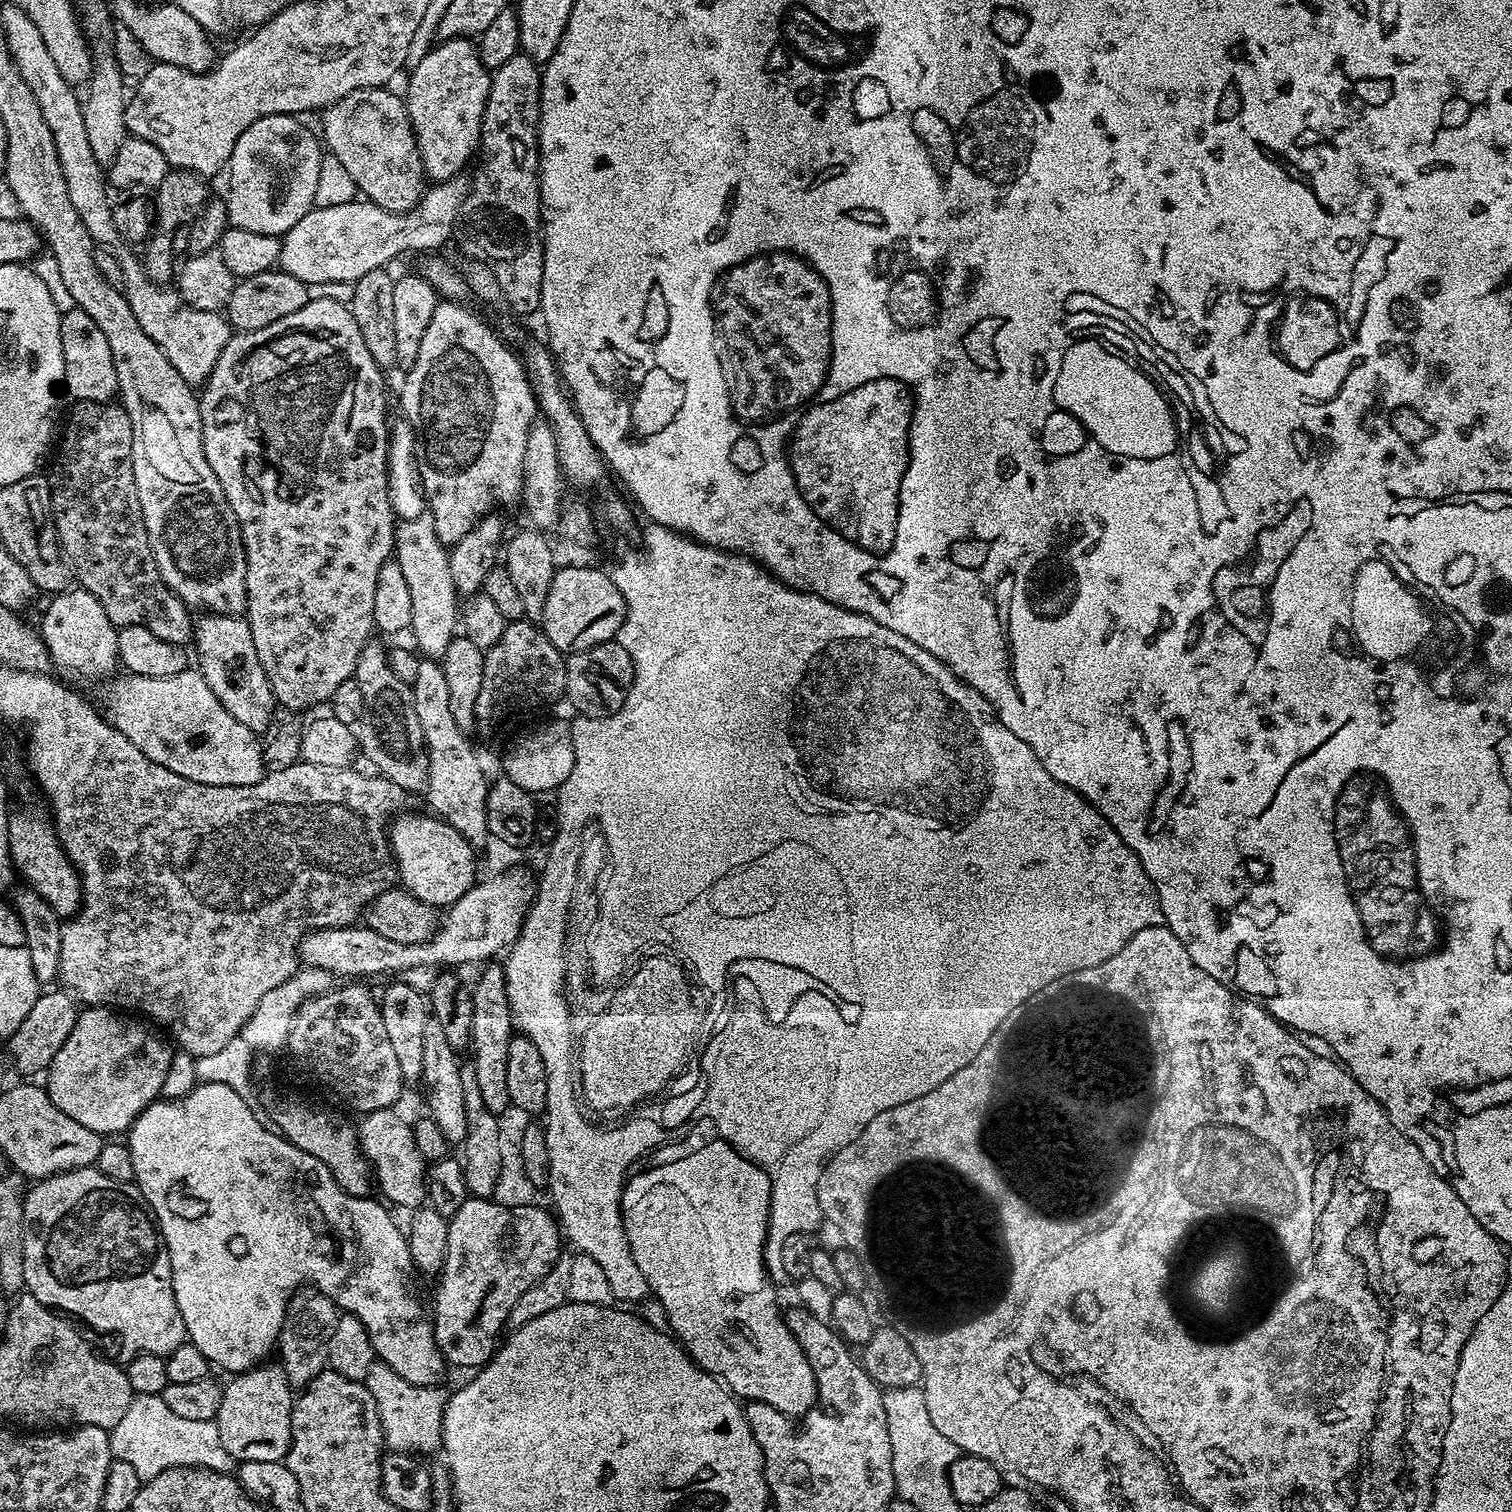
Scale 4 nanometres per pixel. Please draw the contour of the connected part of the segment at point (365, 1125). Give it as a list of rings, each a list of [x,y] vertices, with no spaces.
[[[392,1108],[374,1110],[367,1113],[361,1120],[364,1121],[358,1124],[360,1148],[368,1159],[378,1192],[380,1188],[381,1194],[379,1193],[379,1195],[389,1205],[397,1204],[400,1208],[408,1208],[407,1210],[421,1207],[428,1194],[426,1183],[428,1168],[422,1154],[418,1154],[418,1146],[414,1143],[412,1124],[409,1121],[404,1121]]]

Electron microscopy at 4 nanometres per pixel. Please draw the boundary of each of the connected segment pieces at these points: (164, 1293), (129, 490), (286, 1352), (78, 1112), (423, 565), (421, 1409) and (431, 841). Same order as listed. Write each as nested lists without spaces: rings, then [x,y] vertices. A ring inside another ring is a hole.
[[[95,1166],[59,1172],[44,1180],[35,1181],[27,1189],[24,1198],[24,1287],[27,1295],[38,1298],[38,1302],[42,1302],[47,1308],[60,1314],[67,1314],[69,1317],[77,1316],[78,1319],[85,1320],[94,1331],[101,1332],[104,1336],[113,1336],[116,1339],[117,1361],[127,1362],[143,1352],[167,1358],[178,1345],[185,1343],[186,1333],[182,1314],[174,1298],[170,1254],[166,1250],[166,1242],[162,1238],[160,1227],[156,1225],[156,1218],[152,1215],[152,1207],[146,1202],[137,1184],[114,1182],[114,1178],[106,1178],[106,1174],[99,1172]]]
[[[82,400],[71,406],[72,417],[69,418],[68,429],[64,432],[64,453],[61,454],[56,469],[50,472],[50,507],[52,521],[56,523],[56,538],[60,541],[60,551],[74,573],[75,583],[94,594],[98,602],[102,602],[106,618],[110,618],[110,622],[116,625],[117,629],[146,626],[150,634],[158,634],[158,638],[163,638],[166,642],[181,646],[191,645],[194,640],[193,613],[187,604],[183,604],[172,593],[166,582],[162,582],[142,518],[142,506],[132,465],[134,434],[127,408],[116,402],[99,400]]]
[[[297,1288],[288,1300],[284,1321],[280,1327],[278,1341],[279,1363],[293,1389],[300,1390],[308,1385],[318,1373],[325,1371],[328,1363],[328,1342],[326,1337],[336,1328],[338,1305],[333,1297],[317,1288]]]
[[[85,1007],[77,1015],[70,1036],[54,1054],[52,1065],[46,1069],[48,1097],[52,1099],[54,1106],[58,1106],[62,1114],[70,1114],[74,1122],[82,1122],[86,1130],[101,1134],[127,1133],[142,1110],[156,1103],[162,1090],[162,1082],[166,1082],[166,1070],[170,1070],[173,1049],[164,1045],[163,1035],[155,1036],[151,1030],[153,1031],[143,1019],[115,1008]]]
[[[422,508],[418,514],[400,518],[395,530],[394,560],[406,579],[412,601],[412,618],[409,626],[418,648],[427,659],[443,659],[450,642],[458,630],[460,609],[458,593],[450,564],[447,547],[437,536],[432,512]]]
[[[377,1362],[370,1366],[366,1378],[362,1381],[370,1390],[374,1402],[378,1406],[378,1418],[384,1431],[385,1445],[393,1452],[406,1452],[409,1454],[421,1454],[420,1452],[432,1452],[441,1447],[444,1434],[444,1406],[446,1403],[445,1393],[440,1393],[439,1387],[429,1388],[427,1390],[414,1386],[406,1382],[390,1366],[383,1362]]]
[[[401,815],[390,828],[390,851],[398,880],[404,883],[401,884],[403,891],[438,910],[444,910],[449,904],[458,902],[458,898],[478,882],[476,864],[472,861],[474,849],[466,838],[458,834],[458,830],[454,830],[454,826],[435,815],[427,815]]]

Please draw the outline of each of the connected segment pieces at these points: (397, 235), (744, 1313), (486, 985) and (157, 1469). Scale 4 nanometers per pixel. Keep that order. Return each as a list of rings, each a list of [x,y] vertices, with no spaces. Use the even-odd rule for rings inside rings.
[[[463,175],[452,177],[443,186],[436,188],[423,197],[422,207],[407,214],[386,212],[367,198],[355,198],[345,205],[313,207],[311,212],[301,218],[295,226],[285,232],[280,242],[279,267],[289,272],[294,278],[308,284],[347,284],[351,285],[362,274],[370,274],[370,270],[383,268],[391,260],[403,257],[403,252],[411,248],[428,248],[424,250],[440,250],[444,239],[453,235],[456,218],[460,215],[460,207],[464,197],[468,195],[469,181]]]
[[[712,1144],[712,1148],[704,1148],[704,1152],[696,1152],[696,1156],[692,1156],[692,1160],[688,1160],[683,1154],[680,1154],[680,1164],[668,1164],[668,1168],[660,1168],[660,1172],[648,1172],[648,1176],[644,1176],[640,1172],[640,1180],[629,1175],[627,1180],[636,1184],[636,1188],[624,1188],[624,1192],[620,1196],[620,1213],[626,1230],[626,1238],[630,1242],[632,1257],[638,1270],[642,1270],[642,1278],[646,1278],[648,1291],[653,1297],[657,1296],[660,1299],[660,1304],[664,1307],[665,1314],[668,1315],[669,1326],[667,1325],[667,1327],[670,1329],[671,1335],[692,1357],[692,1361],[699,1368],[703,1368],[709,1376],[715,1376],[733,1396],[741,1401],[765,1404],[782,1414],[799,1418],[817,1407],[816,1375],[805,1352],[794,1351],[792,1331],[786,1327],[786,1320],[782,1312],[772,1308],[776,1304],[777,1289],[770,1283],[768,1271],[764,1269],[764,1243],[768,1237],[772,1178],[767,1171],[756,1172],[756,1163],[757,1161],[754,1160],[736,1160],[736,1156],[732,1156],[732,1152],[728,1152],[728,1148],[724,1148],[724,1144]],[[708,1204],[720,1204],[720,1216],[716,1212],[708,1212]]]
[[[496,962],[479,969],[480,977],[476,985],[471,985],[472,1005],[472,1042],[470,1045],[470,1062],[478,1078],[478,1090],[486,1101],[486,1110],[497,1114],[509,1111],[512,1099],[506,1083],[506,1056],[510,1054],[510,1042],[514,1035],[512,1011],[506,994],[506,978],[503,967]]]
[[[133,1395],[126,1414],[118,1421],[118,1426],[110,1430],[108,1437],[112,1455],[122,1462],[130,1462],[140,1475],[141,1481],[162,1474],[171,1468],[209,1468],[215,1472],[228,1472],[233,1467],[232,1455],[222,1446],[218,1438],[215,1420],[193,1422],[173,1414],[159,1396]]]

